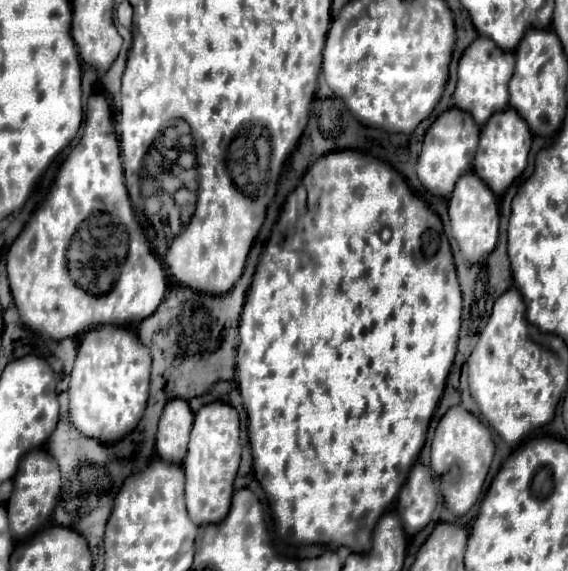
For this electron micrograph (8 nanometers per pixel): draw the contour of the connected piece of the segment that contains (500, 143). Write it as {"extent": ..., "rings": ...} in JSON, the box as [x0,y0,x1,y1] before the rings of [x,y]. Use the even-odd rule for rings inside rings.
{"extent":[475,111,531,195],"rings":[[[501,111],[495,113],[483,127],[481,127],[481,141],[475,155],[475,175],[495,193],[503,195],[509,185],[525,171],[527,157],[531,149],[531,131],[527,123],[513,111]]]}

